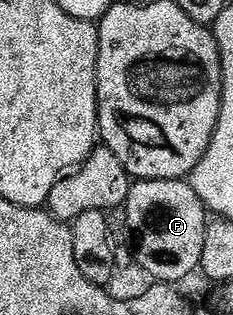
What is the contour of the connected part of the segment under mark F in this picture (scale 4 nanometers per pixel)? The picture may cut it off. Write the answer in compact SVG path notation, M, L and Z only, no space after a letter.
M155 179L154 181L134 180L129 187L129 198L124 207L127 211L128 232L135 242L136 264L139 269L153 276L157 283L181 283L184 277L195 274L201 268L203 259L203 239L207 224L207 210L199 195L188 180Z

